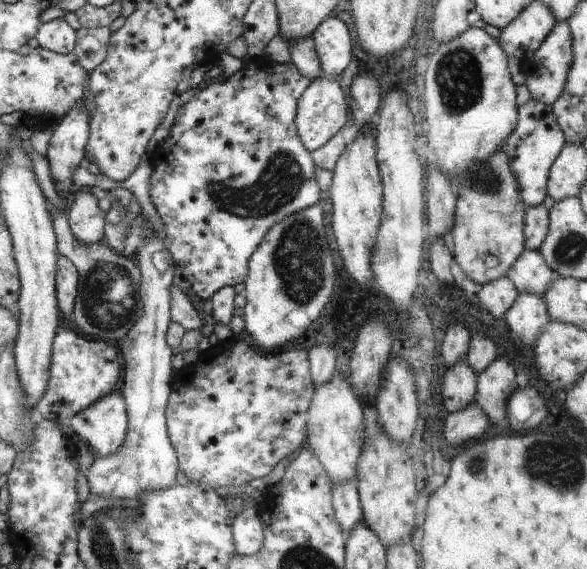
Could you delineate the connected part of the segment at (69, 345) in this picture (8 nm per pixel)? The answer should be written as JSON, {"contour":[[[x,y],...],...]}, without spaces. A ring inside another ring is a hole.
{"contour":[[[59,314],[59,327],[52,342],[52,357],[50,364],[50,382],[48,383],[47,392],[45,392],[39,404],[36,406],[37,416],[56,422],[57,420],[65,421],[96,400],[102,398],[109,392],[113,391],[119,376],[121,376],[121,356],[119,352],[111,344],[104,340],[96,340],[95,338],[88,338],[78,332],[77,324],[73,322],[73,314],[71,318],[65,318],[63,314]]]}

